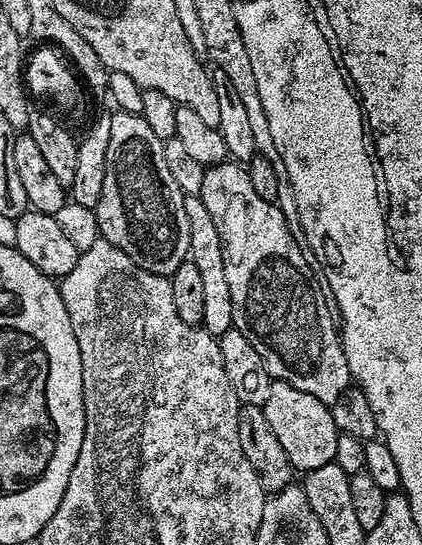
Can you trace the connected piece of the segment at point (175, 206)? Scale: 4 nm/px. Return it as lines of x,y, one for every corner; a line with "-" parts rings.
114,110
111,114
111,141
107,144
107,169
103,177
103,197
99,197
95,210
97,212
97,224
101,230
100,238
107,240
111,245
115,245
115,249
123,249
123,253
127,257
131,257
131,261
135,261
135,265
139,265
156,275
168,277
175,273
175,269
179,269
181,263
188,260
189,226
187,225
187,209
185,208
186,196
179,189
179,184
175,181
175,177
171,177
171,168
167,165
167,157
163,157
164,148
163,140
155,137
155,133
151,133
151,125
147,125
147,121
143,121
140,114
136,115
135,113

